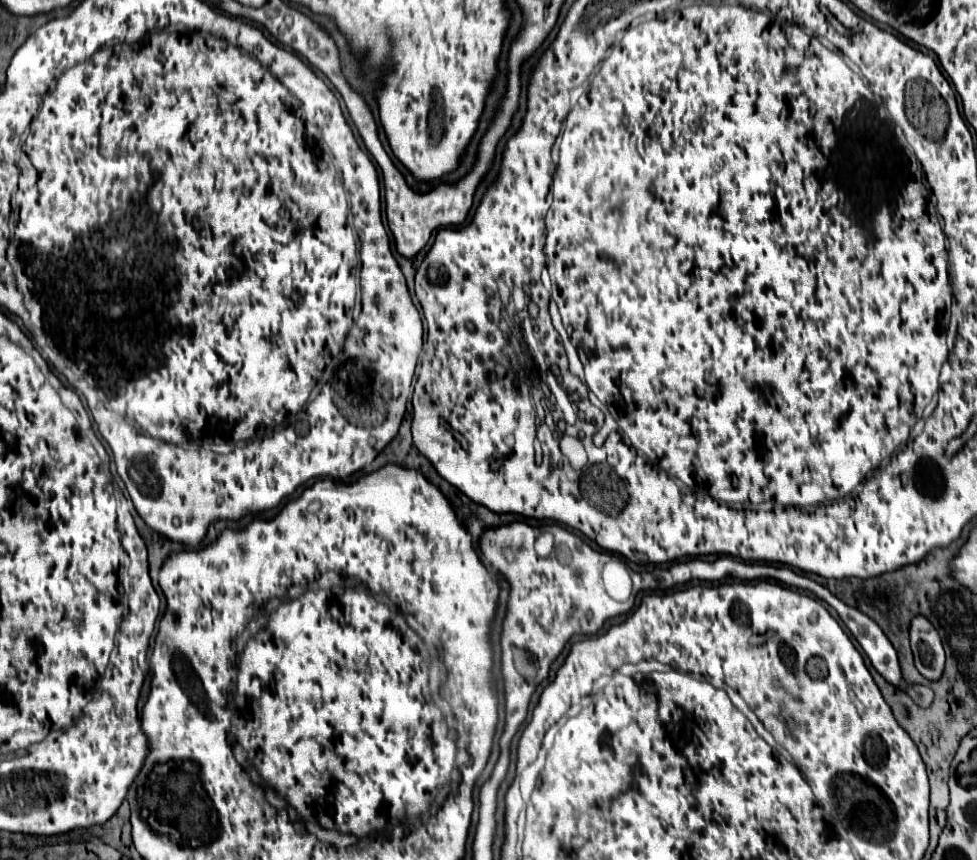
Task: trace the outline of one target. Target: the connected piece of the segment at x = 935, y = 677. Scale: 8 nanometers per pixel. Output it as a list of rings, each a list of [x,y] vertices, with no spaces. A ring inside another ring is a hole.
[[[915,617],[911,623],[911,649],[917,671],[929,681],[939,681],[945,669],[945,651],[937,631],[925,617]]]

